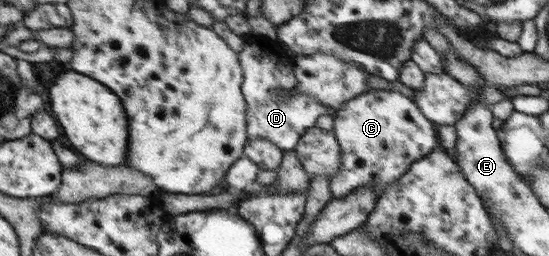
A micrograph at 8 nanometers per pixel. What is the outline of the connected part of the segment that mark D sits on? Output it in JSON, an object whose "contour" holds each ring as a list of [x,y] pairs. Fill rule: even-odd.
{"contour":[[[254,33],[248,37],[245,46],[245,51],[240,54],[240,57],[246,74],[243,90],[248,100],[250,138],[253,140],[265,138],[275,142],[283,150],[290,151],[298,146],[299,138],[315,126],[319,116],[338,116],[333,108],[323,106],[311,94],[302,92],[298,88],[294,62],[286,54],[285,46],[280,40],[265,34]]]}

